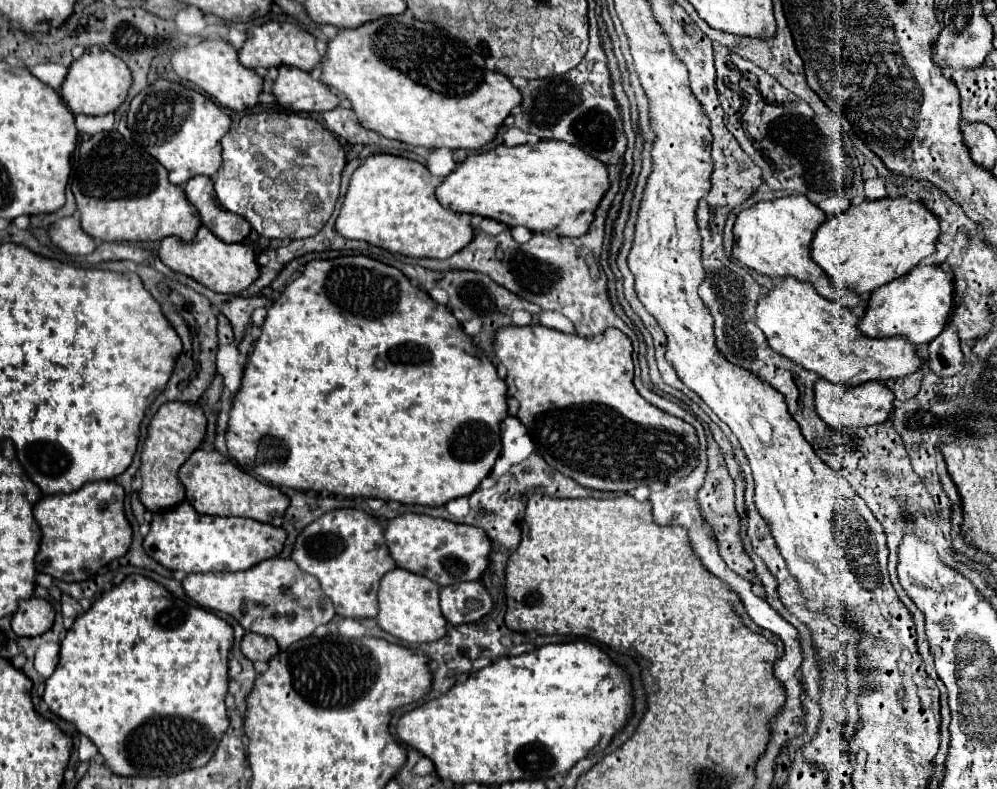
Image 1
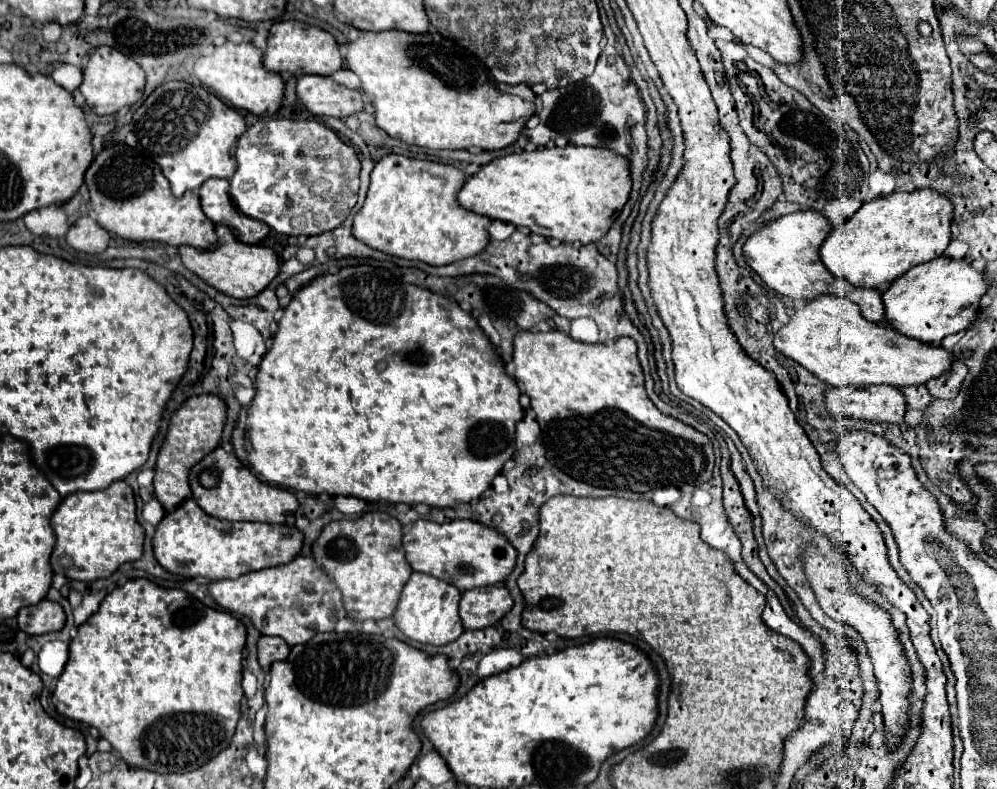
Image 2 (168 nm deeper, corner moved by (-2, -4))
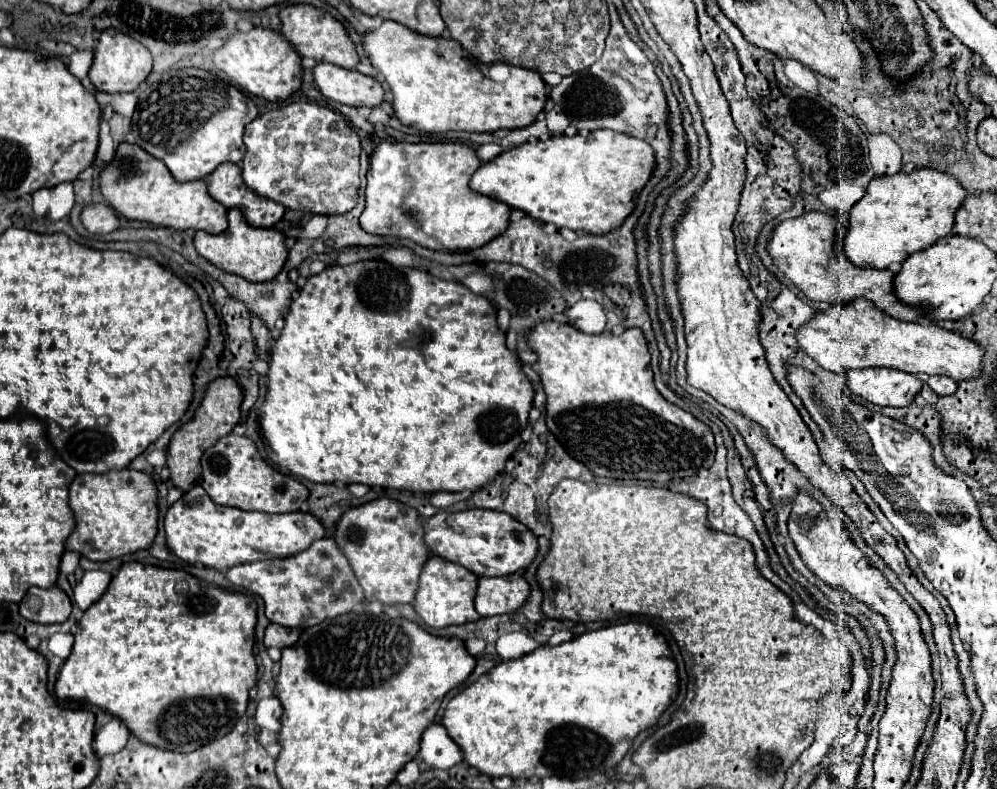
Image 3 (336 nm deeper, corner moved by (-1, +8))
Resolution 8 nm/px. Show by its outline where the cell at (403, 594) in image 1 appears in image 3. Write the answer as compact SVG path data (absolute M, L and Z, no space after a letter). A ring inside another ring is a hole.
M429 556L421 568L419 576L419 588L413 600L413 608L419 614L419 618L431 626L431 628L445 628L453 624L465 624L477 620L477 612L473 608L473 592L477 586L477 578L473 572L441 560L439 556Z

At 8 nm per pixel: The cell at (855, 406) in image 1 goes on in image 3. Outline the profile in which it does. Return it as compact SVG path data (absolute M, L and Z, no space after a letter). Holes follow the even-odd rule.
M865 368L861 372L847 372L847 386L853 394L865 398L867 402L873 402L877 406L909 406L913 402L913 398L917 396L917 392L921 390L923 382L911 374L905 374L901 370L893 370L893 368Z

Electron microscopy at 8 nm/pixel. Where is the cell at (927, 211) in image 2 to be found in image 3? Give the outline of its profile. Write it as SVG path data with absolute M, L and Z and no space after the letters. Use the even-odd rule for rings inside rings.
M929 168L873 178L867 194L849 212L849 226L841 246L851 264L859 268L887 268L887 262L903 262L913 252L925 250L951 234L953 216L963 196L965 190L953 176Z

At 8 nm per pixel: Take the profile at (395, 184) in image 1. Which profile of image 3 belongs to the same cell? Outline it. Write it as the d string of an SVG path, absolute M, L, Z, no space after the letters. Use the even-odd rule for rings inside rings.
M379 144L367 172L361 228L375 236L409 238L439 252L465 252L491 242L507 228L511 208L471 192L469 178L479 164L475 150L463 144Z

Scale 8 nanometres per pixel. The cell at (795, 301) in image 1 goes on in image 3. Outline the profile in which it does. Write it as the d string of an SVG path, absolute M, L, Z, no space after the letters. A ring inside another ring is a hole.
M855 298L847 304L833 304L825 312L817 312L807 324L799 326L795 338L801 350L811 356L821 368L831 372L863 370L863 368L895 368L909 372L913 376L951 376L955 380L965 380L977 376L981 370L981 348L959 336L939 328L933 322L901 322L887 316L873 302L865 298Z

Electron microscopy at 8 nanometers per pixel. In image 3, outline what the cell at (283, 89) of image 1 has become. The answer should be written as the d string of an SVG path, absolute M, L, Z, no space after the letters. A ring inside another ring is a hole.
M317 64L313 68L313 82L325 98L339 104L373 108L383 100L383 88L375 78L335 64Z

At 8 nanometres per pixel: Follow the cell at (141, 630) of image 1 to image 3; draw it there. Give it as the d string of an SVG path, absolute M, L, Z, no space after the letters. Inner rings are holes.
M139 562L123 564L121 570L117 572L117 576L111 580L109 588L105 590L105 594L89 610L83 612L83 618L79 620L79 628L75 632L73 650L71 650L69 658L65 660L61 672L59 672L59 678L57 678L57 684L55 684L55 694L57 694L59 700L89 702L93 706L99 706L99 708L107 710L109 714L113 714L121 722L125 722L129 732L145 744L157 746L161 750L171 750L171 752L193 752L193 750L205 746L207 742L213 742L213 740L229 734L229 730L235 726L235 722L247 710L249 688L257 680L257 664L255 664L255 656L253 656L255 622L257 622L257 604L251 596L245 596L241 592L223 590L219 586L211 586L211 584L207 584L207 582L203 582L203 580L183 572L183 570L167 570L167 568L147 566L147 564L139 564ZM179 580L185 580L189 584L185 594L179 594L175 590L175 584Z

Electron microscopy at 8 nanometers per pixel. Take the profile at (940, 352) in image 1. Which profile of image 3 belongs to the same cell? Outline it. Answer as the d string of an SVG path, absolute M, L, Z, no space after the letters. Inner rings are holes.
M931 376L927 384L939 394L939 396L949 396L957 390L957 380L951 380L949 376Z

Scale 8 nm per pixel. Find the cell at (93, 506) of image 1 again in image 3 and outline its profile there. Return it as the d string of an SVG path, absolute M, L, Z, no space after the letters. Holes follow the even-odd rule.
M133 468L109 470L105 474L79 474L69 488L69 506L75 516L75 530L65 542L65 552L77 552L89 560L105 562L143 548L149 548L157 534L157 490L153 480Z

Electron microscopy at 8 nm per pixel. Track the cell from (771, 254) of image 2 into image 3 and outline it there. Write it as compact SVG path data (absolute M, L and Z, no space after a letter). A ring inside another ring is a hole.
M803 212L801 216L783 220L773 228L773 234L767 242L767 252L773 258L775 266L809 300L839 304L839 302L849 302L857 296L863 296L893 318L899 318L899 320L921 318L921 312L917 312L917 308L905 308L905 304L901 304L893 296L893 272L873 270L873 268L857 268L847 260L843 250L835 250L838 225L839 222L833 214ZM781 224L789 224L789 226L781 228Z

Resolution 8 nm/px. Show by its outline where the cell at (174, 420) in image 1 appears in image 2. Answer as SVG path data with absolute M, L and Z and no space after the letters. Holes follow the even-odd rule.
M202 394L188 398L178 412L172 416L168 436L160 448L158 462L156 462L156 476L154 476L154 494L166 508L166 512L178 508L184 500L192 496L190 490L190 470L206 456L210 454L222 438L224 422L226 422L226 402L214 394Z

